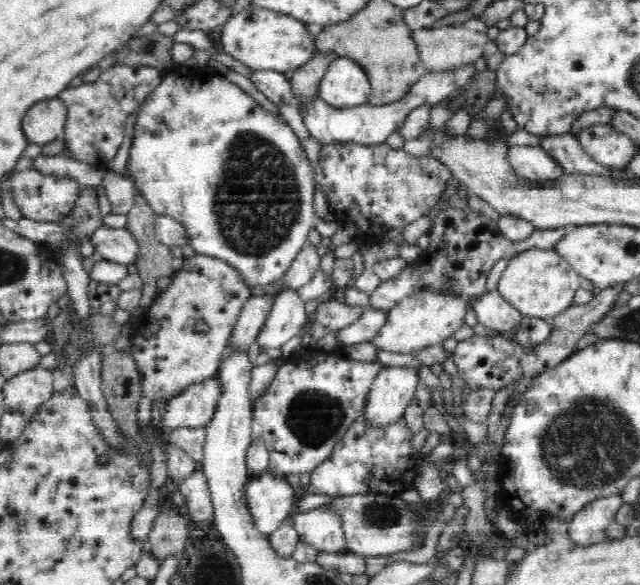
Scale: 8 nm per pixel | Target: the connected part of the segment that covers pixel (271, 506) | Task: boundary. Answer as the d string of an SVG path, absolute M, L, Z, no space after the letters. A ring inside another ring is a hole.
M265 472L259 477L252 477L245 487L247 503L259 532L270 536L283 522L292 519L300 493L289 485L288 479Z

